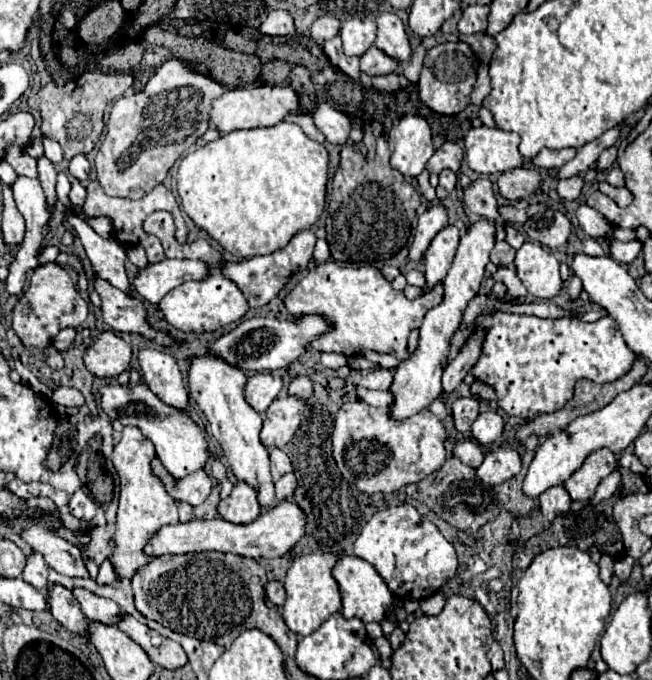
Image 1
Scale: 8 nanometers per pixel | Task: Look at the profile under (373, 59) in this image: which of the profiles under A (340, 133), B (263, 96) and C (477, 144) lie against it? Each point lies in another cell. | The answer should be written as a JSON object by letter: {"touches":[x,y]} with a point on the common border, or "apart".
{"A":"apart","B":"apart","C":"apart"}

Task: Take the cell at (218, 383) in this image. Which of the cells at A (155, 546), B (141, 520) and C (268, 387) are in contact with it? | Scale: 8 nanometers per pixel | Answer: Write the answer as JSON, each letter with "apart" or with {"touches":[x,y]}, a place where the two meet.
{"A":{"touches":[269,508]},"B":"apart","C":{"touches":[247,401]}}

